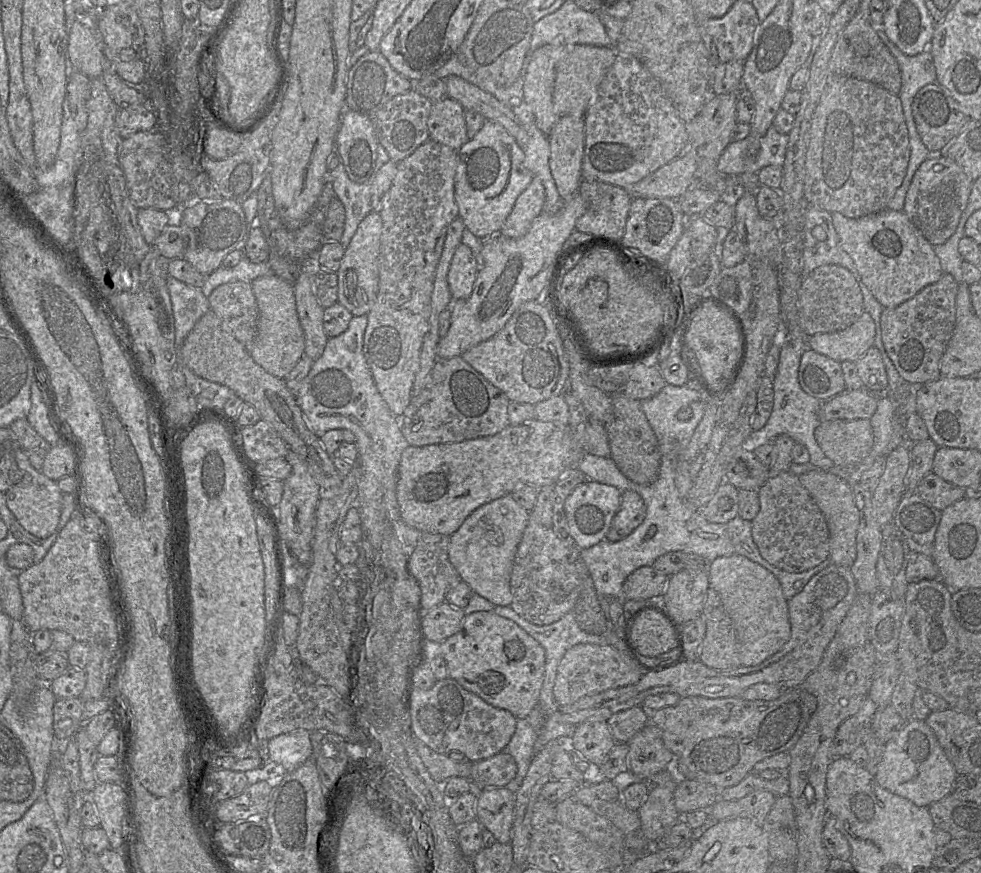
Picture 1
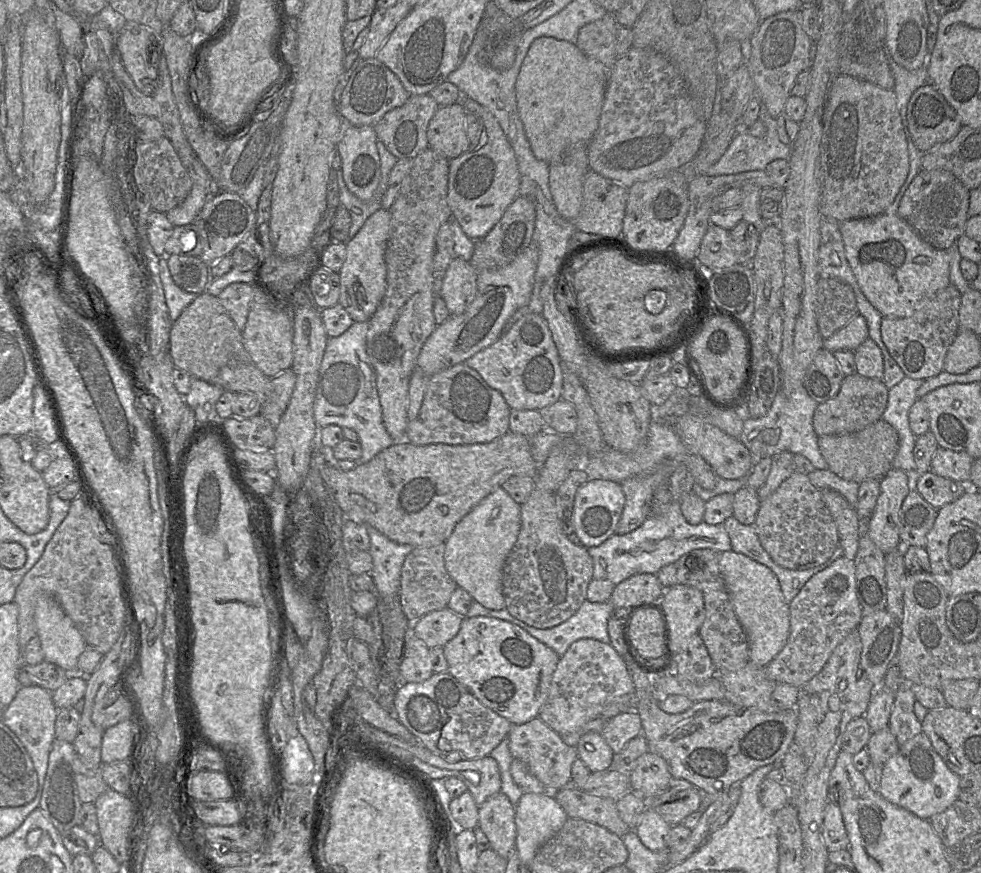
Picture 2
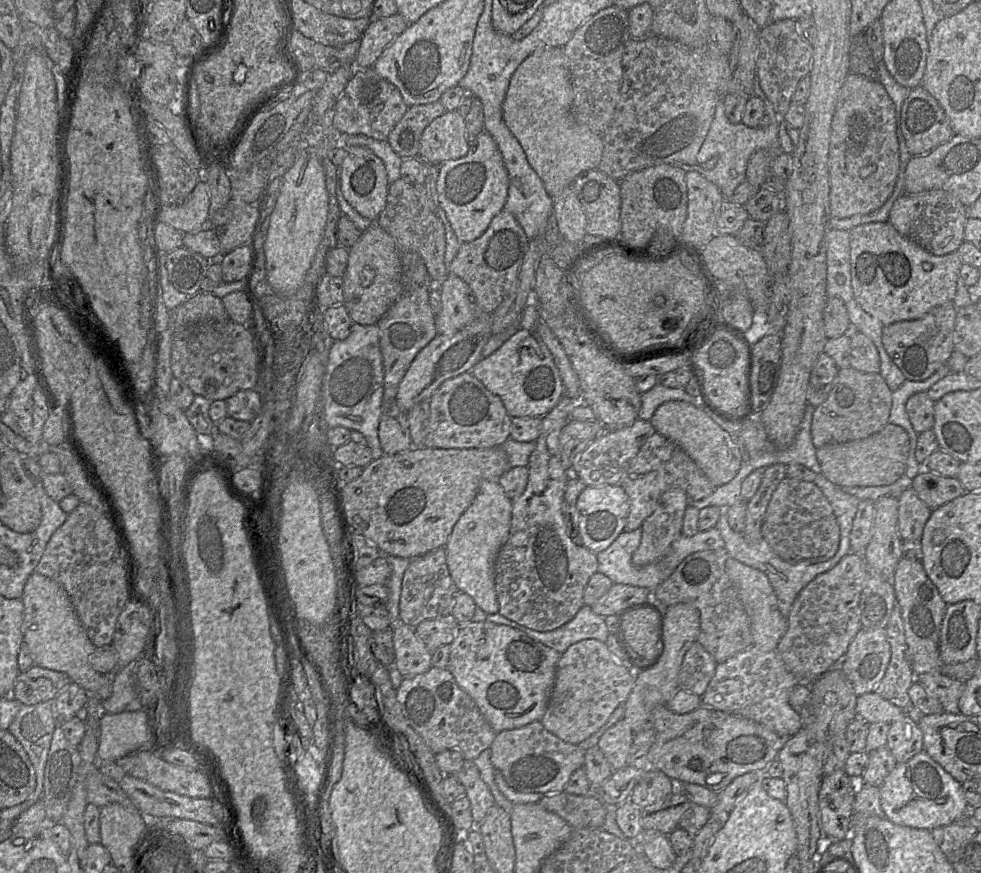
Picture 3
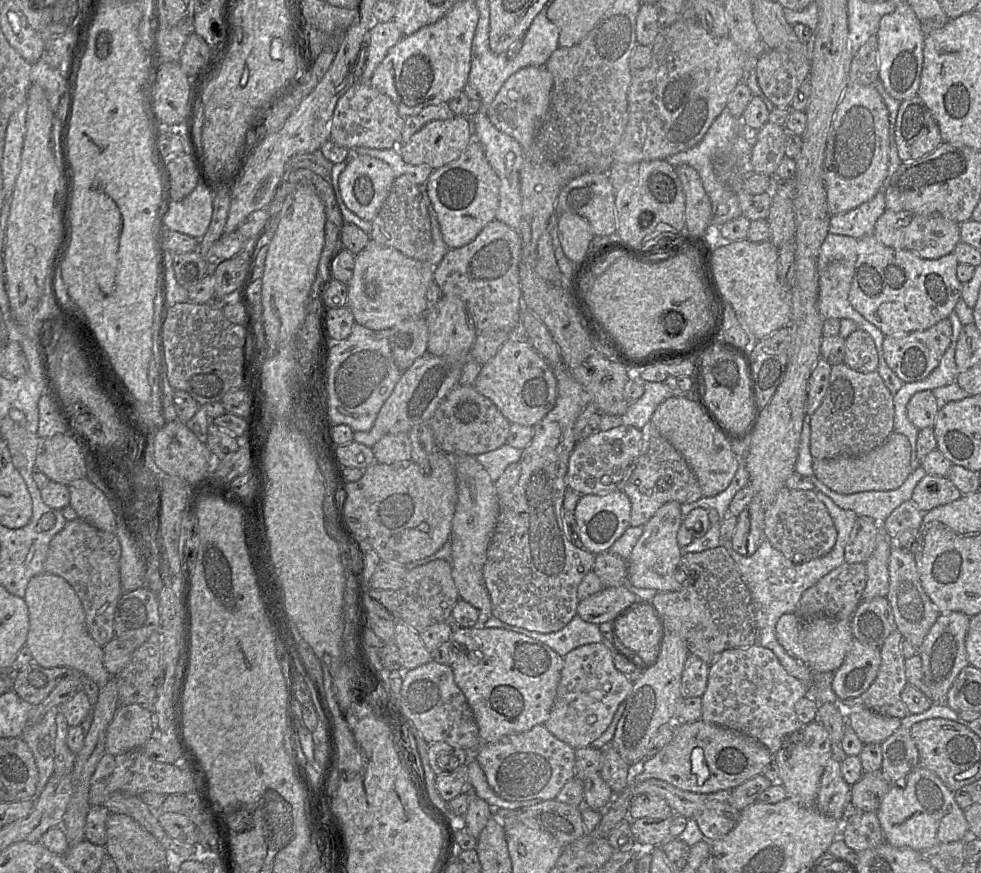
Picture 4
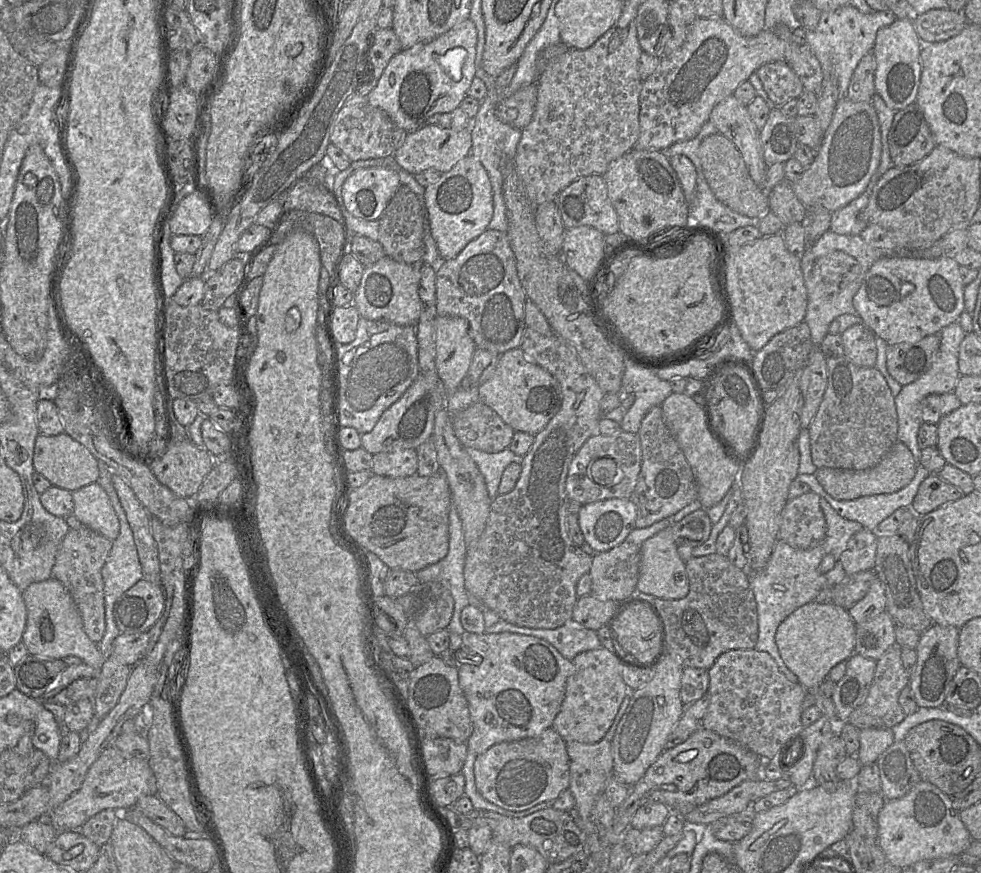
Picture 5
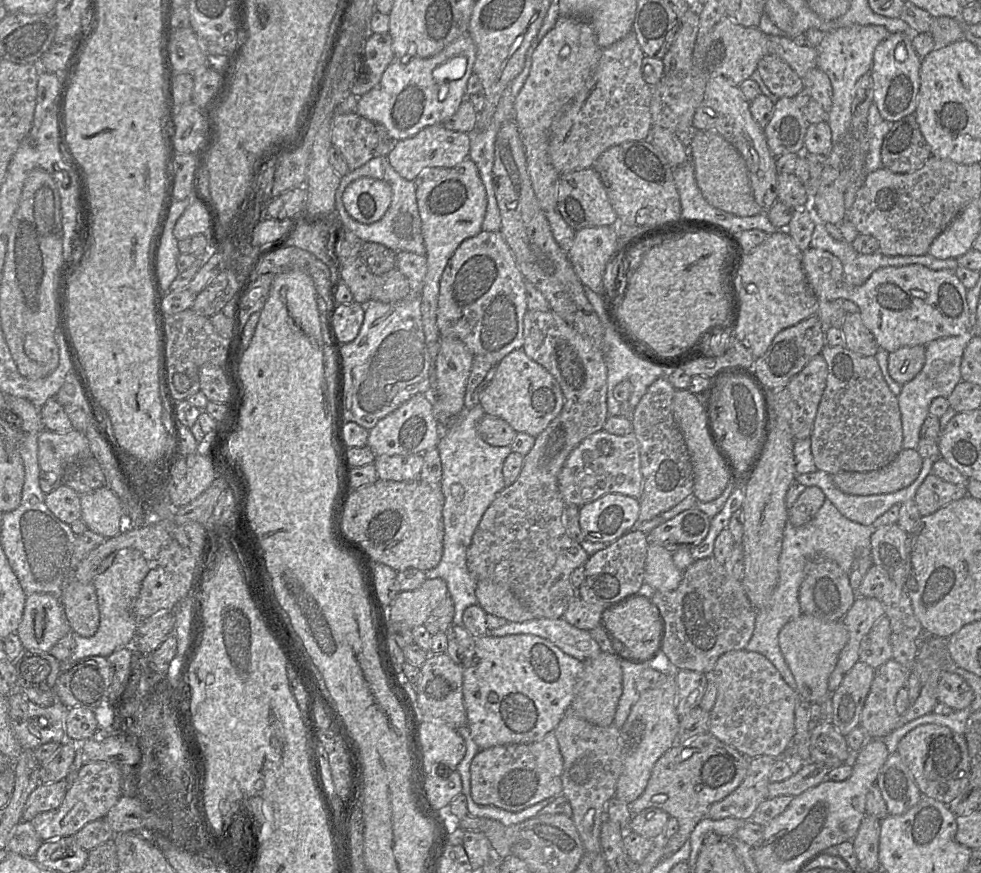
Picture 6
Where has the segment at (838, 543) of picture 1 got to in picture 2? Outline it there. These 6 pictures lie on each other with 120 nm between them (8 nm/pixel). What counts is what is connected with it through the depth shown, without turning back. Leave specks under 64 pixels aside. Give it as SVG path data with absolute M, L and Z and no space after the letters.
M819 489L828 511L835 521L843 556L854 560L859 546L860 519L855 508L837 491Z

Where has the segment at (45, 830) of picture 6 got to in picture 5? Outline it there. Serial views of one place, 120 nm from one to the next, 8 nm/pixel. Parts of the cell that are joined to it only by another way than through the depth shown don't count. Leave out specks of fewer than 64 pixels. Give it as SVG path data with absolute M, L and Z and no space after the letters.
M109 746L89 768L80 789L50 811L52 825L58 832L77 830L104 809L124 812L135 806L140 797L157 794L156 779L147 759L133 757L117 747Z

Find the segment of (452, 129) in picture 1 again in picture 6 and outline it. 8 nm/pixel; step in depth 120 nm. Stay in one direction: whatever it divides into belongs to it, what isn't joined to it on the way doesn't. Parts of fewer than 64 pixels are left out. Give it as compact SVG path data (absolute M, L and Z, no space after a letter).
M432 124L415 135L397 140L388 159L400 176L416 181L418 175L428 168L453 168L469 157L469 150L469 134L446 129L442 124Z

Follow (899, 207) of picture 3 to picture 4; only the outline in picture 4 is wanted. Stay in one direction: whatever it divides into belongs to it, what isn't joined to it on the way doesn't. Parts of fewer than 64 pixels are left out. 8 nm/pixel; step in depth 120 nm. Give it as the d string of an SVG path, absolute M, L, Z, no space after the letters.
M886 210L875 223L872 235L884 246L909 250L924 259L939 259L953 253L961 242L960 224L940 214L917 215L909 211Z

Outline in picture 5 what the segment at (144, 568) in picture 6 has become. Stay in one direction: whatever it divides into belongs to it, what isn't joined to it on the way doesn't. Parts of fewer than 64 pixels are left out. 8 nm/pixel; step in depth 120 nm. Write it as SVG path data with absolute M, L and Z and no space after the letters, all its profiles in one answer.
M98 460L98 469L99 476L96 482L107 493L111 505L118 517L120 525L119 535L113 541L112 548L101 570L101 575L104 584L105 632L100 642L97 643L97 647L100 650L100 652L104 655L104 657L107 659L111 655L112 644L115 638L119 636L121 633L117 627L114 618L114 605L124 592L133 587L139 580L143 579L144 574L139 561L138 551L136 548L132 530L128 523L126 513L120 503L120 500L117 496L117 493L112 483L112 477L114 474L103 461Z

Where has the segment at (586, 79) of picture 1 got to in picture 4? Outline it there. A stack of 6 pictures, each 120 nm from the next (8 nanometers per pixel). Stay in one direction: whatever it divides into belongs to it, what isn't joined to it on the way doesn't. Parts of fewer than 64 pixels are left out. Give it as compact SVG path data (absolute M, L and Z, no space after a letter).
M545 66L521 68L506 80L496 97L486 107L486 114L495 127L516 139L525 150L533 143L549 111L552 86L552 75Z

